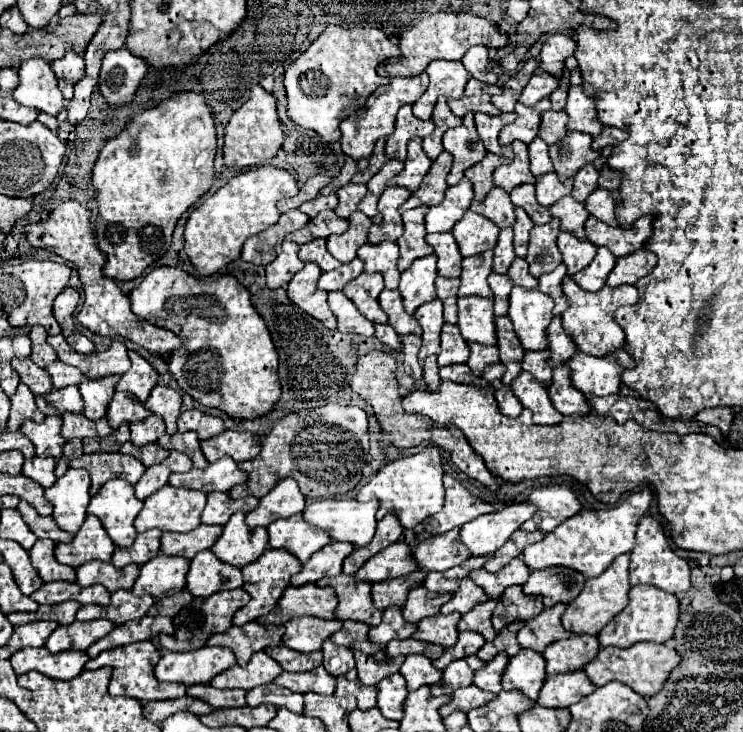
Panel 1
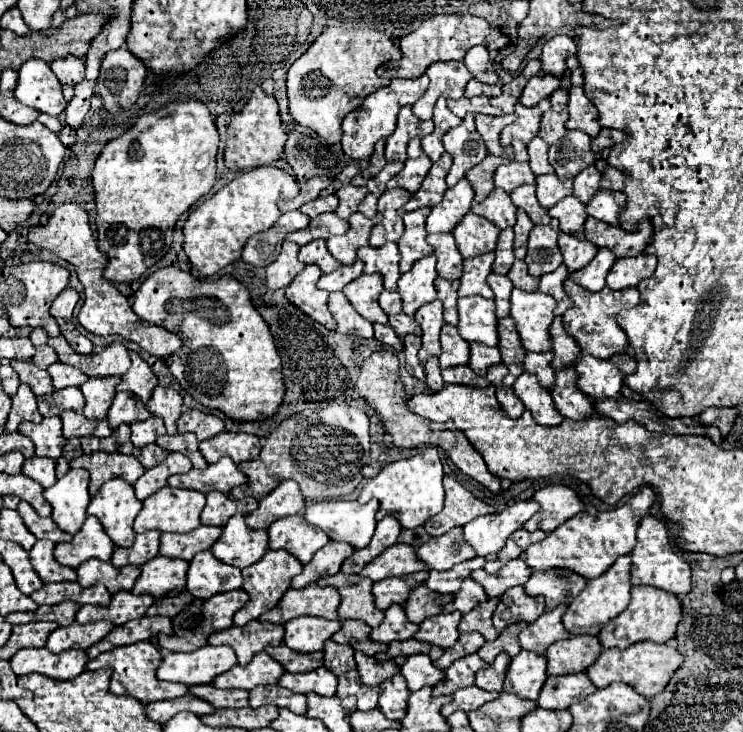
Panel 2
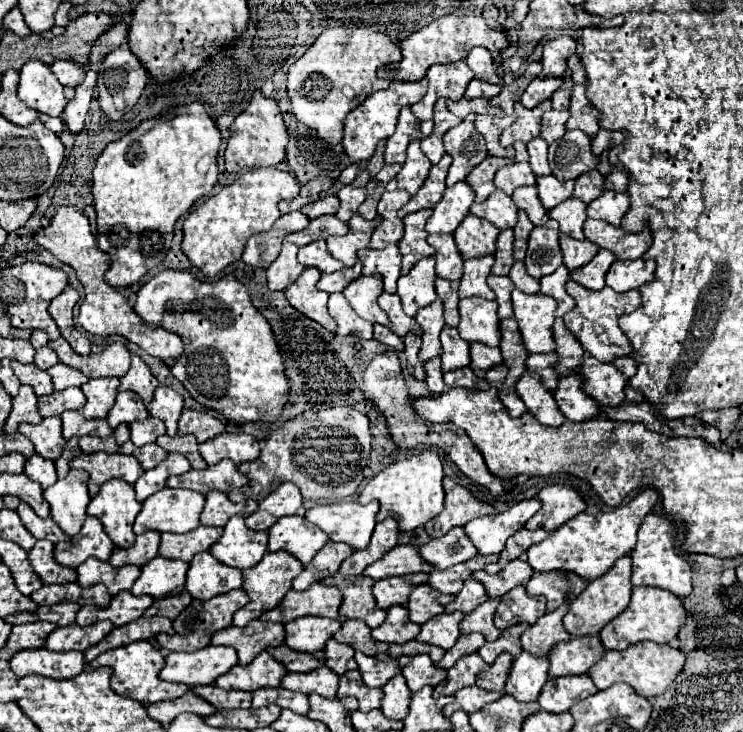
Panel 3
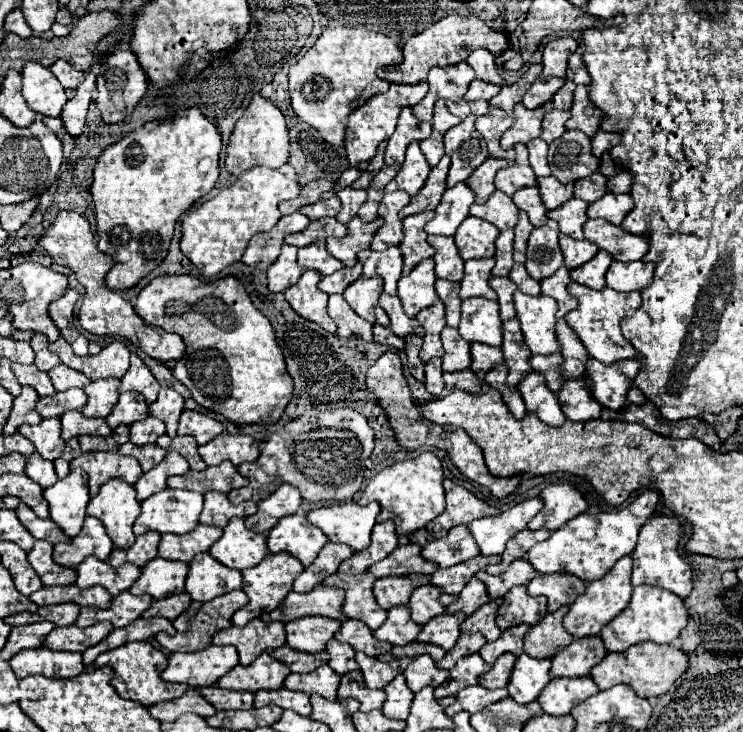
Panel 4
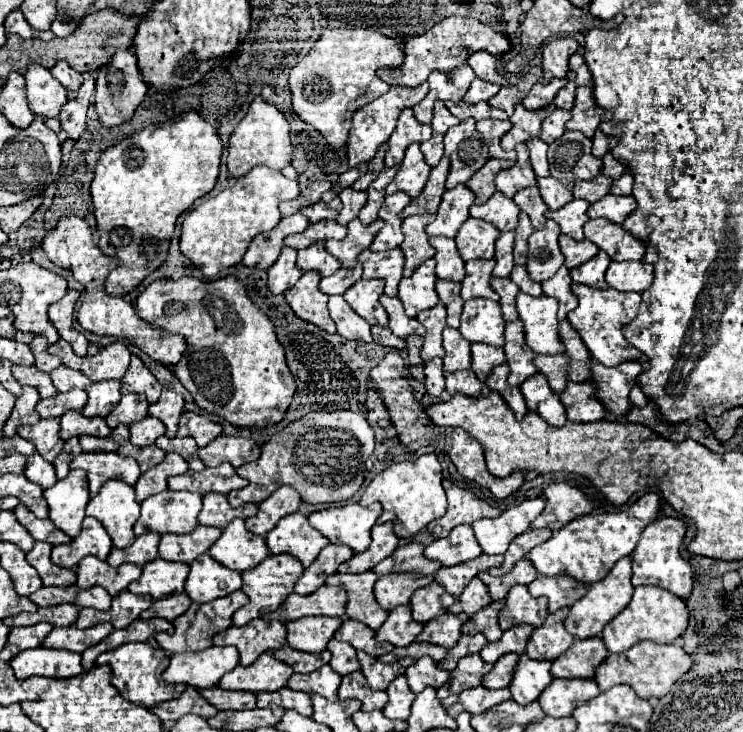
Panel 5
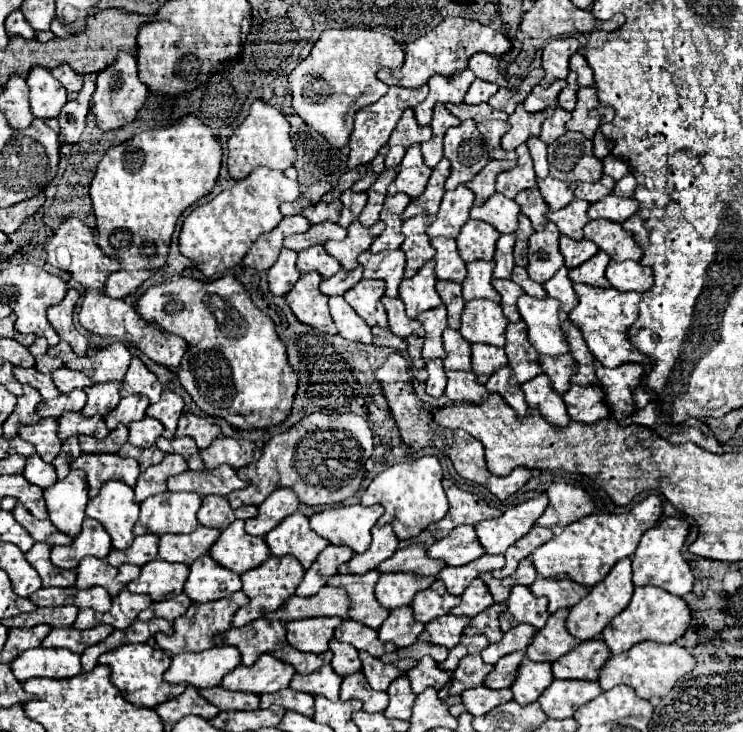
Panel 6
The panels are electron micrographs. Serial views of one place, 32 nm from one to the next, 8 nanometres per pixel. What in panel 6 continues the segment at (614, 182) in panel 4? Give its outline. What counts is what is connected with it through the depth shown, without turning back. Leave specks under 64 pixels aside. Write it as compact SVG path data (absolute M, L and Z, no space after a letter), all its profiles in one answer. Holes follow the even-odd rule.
M628 174L628 176L624 176L622 180L616 182L614 194L620 196L620 198L632 198L634 190L636 190L636 178L632 174Z

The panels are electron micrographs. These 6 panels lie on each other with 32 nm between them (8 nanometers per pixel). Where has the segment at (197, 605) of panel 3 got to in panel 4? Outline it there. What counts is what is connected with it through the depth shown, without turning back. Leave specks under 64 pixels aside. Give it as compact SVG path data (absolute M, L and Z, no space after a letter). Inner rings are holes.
M234 590L228 592L226 596L214 598L210 602L192 602L190 608L186 612L182 612L172 624L176 628L174 636L168 634L156 634L156 640L160 642L162 648L166 648L168 652L196 652L196 650L204 650L212 644L212 636L228 626L232 626L232 614L248 604L248 596L242 590Z

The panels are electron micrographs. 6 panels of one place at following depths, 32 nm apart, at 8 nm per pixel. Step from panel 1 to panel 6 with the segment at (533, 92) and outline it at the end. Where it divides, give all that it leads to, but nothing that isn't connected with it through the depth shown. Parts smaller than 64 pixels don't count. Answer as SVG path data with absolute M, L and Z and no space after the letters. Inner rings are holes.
M556 80L550 88L542 88L542 86L536 86L532 90L532 94L524 100L524 108L528 112L542 112L546 108L554 108L558 104L558 94L566 88L566 80Z

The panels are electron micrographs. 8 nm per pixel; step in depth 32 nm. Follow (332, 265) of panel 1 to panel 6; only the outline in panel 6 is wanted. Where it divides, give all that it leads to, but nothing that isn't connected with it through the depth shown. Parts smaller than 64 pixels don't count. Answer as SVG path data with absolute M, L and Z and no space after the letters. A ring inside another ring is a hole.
M322 244L318 246L312 246L312 248L306 248L302 252L298 252L298 262L296 262L296 268L302 272L302 274L308 274L308 272L318 272L322 278L330 278L334 276L338 270L340 270L340 262L336 258L332 258Z

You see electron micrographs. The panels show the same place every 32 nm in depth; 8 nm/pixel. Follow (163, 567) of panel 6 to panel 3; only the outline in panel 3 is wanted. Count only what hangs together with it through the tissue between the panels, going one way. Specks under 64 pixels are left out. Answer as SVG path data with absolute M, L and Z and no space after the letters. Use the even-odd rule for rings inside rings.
M156 556L152 562L142 566L142 574L134 582L130 592L136 596L148 594L152 598L182 592L186 584L186 572L188 572L186 562Z

